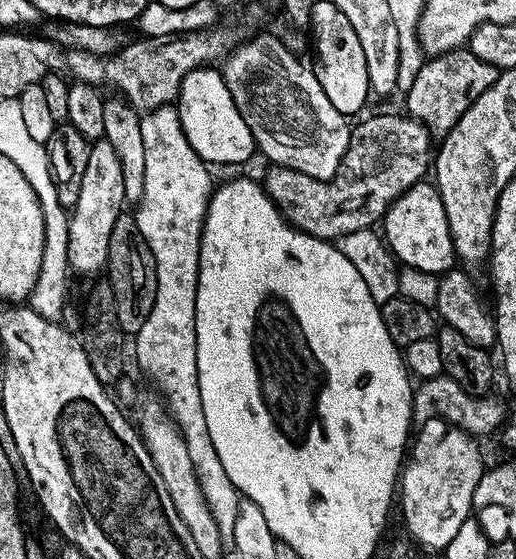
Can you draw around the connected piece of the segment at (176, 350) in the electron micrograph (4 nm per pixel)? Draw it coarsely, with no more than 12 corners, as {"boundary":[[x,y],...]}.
{"boundary":[[178,106],[140,118],[133,214],[157,273],[135,355],[225,541],[241,495],[209,441],[195,302],[213,182]]}

